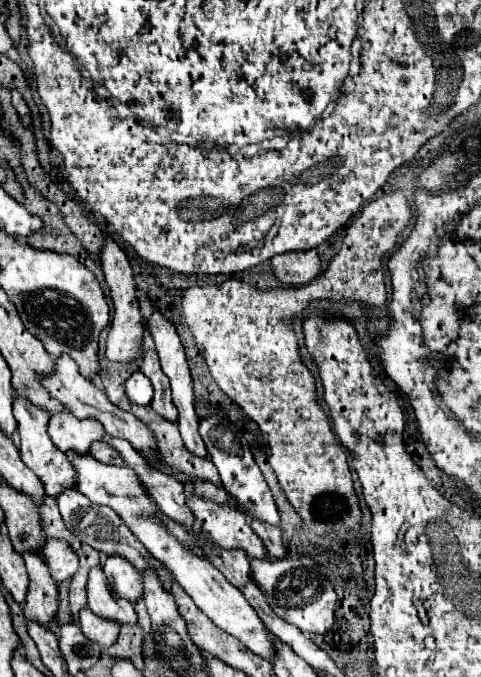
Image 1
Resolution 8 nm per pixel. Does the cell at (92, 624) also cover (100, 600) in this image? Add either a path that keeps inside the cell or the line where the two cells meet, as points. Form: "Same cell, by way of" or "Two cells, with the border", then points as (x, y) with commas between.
Two cells, with the border (87, 606), (89, 606), (89, 609), (91, 609), (93, 613), (96, 613), (101, 617), (105, 617), (105, 619), (117, 621), (117, 623), (121, 626)

